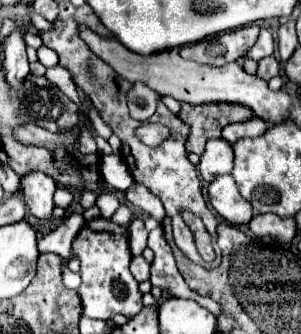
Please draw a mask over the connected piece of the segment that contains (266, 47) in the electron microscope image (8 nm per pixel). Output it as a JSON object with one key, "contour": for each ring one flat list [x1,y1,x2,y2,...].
{"contour":[[261,30,259,34,259,40,255,42,255,46,247,52,247,58,253,58,253,60,261,60,265,56,271,56,275,50,275,42,273,42,273,36,269,30]]}

